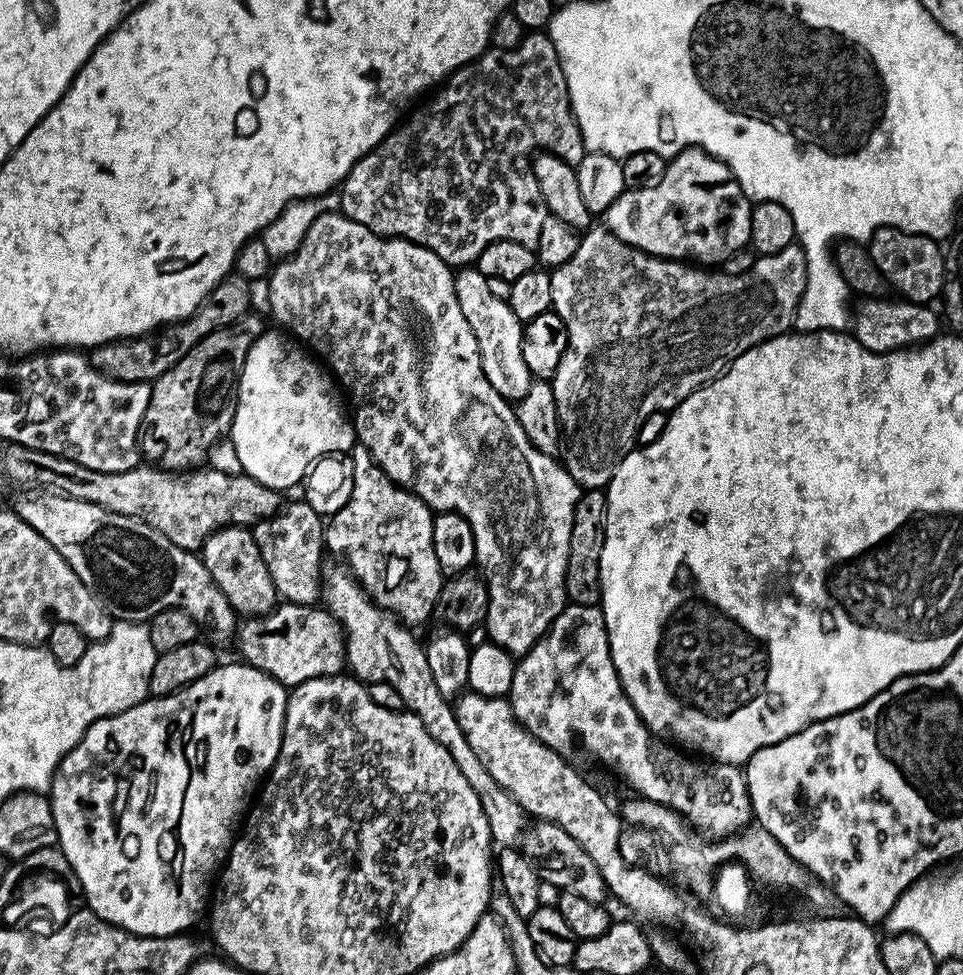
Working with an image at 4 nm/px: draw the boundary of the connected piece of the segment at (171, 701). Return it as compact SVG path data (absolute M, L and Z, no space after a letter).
M243 662L235 663L221 663L202 678L195 680L193 684L189 684L187 688L181 688L169 696L146 699L140 704L135 704L130 710L94 722L85 730L84 737L64 755L56 768L56 773L52 775L50 799L56 839L58 846L66 854L74 874L78 874L78 882L82 882L87 911L98 914L98 918L133 932L136 936L179 936L187 933L188 927L200 915L200 919L205 915L206 905L210 900L210 889L228 858L228 851L231 850L232 841L238 832L238 821L245 811L244 796L253 795L252 784L259 785L262 778L271 772L278 758L278 750L282 746L282 726L289 689L279 684L274 677L267 676L262 670L252 668Z

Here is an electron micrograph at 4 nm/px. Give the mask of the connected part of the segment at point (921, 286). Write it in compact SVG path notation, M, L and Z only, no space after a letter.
M880 228L867 241L868 256L874 258L874 266L882 270L884 280L888 283L889 289L893 293L899 294L905 301L912 301L918 304L931 305L932 299L939 297L944 290L944 257L945 249L937 241L929 236L914 234L913 232L903 232L897 228Z

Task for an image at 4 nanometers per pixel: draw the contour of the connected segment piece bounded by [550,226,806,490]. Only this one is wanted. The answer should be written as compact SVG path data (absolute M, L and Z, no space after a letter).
M593 226L581 235L578 250L574 250L574 258L570 262L562 262L562 266L551 269L552 277L552 307L566 322L568 345L562 354L562 362L558 362L558 370L552 375L551 386L554 390L554 406L558 410L560 427L562 429L562 463L569 474L584 490L604 490L614 478L614 470L638 444L638 430L642 422L655 412L671 412L694 390L703 384L711 384L717 376L721 376L734 358L746 354L754 346L766 342L775 336L783 336L793 327L796 318L796 308L800 305L802 294L806 290L806 254L800 249L799 243L786 246L786 250L778 250L778 254L760 256L746 270L746 274L726 274L722 270L709 270L704 266L693 266L679 260L663 260L661 256L651 256L626 242L622 242L606 226Z

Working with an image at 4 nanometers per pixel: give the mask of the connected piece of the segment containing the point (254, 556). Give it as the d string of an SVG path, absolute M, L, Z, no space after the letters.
M231 524L228 528L219 528L217 532L211 532L203 548L199 549L198 555L204 561L206 570L210 570L210 578L214 578L218 590L226 594L226 602L230 602L230 606L241 617L265 616L276 607L278 593L270 578L270 570L266 570L266 562L262 562L262 554L258 554L258 542L254 542L251 527Z

